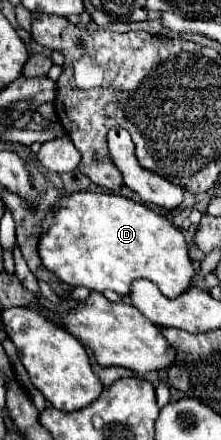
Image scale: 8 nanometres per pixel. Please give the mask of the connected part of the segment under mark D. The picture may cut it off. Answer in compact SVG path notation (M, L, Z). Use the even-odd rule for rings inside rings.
M76 191L72 195L60 197L56 209L50 209L46 213L46 219L42 221L38 255L42 259L42 265L52 271L60 281L72 287L88 287L100 293L112 289L120 295L128 295L130 283L134 279L150 279L162 291L162 295L174 299L190 287L194 277L184 235L150 207L112 193Z

